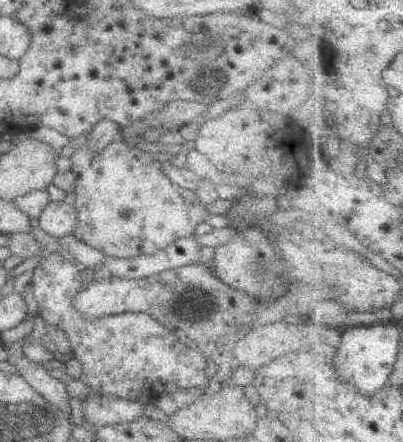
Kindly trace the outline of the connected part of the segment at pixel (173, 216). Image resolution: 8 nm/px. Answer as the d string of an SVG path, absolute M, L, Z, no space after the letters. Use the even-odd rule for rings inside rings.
M114 140L92 160L92 164L79 174L74 204L78 223L74 226L73 234L78 241L97 248L105 256L129 259L140 255L154 254L172 244L176 239L188 238L194 235L196 227L206 223L211 217L207 206L196 198L196 192L172 184L162 172L160 164L150 156L152 148L132 147L121 140Z

